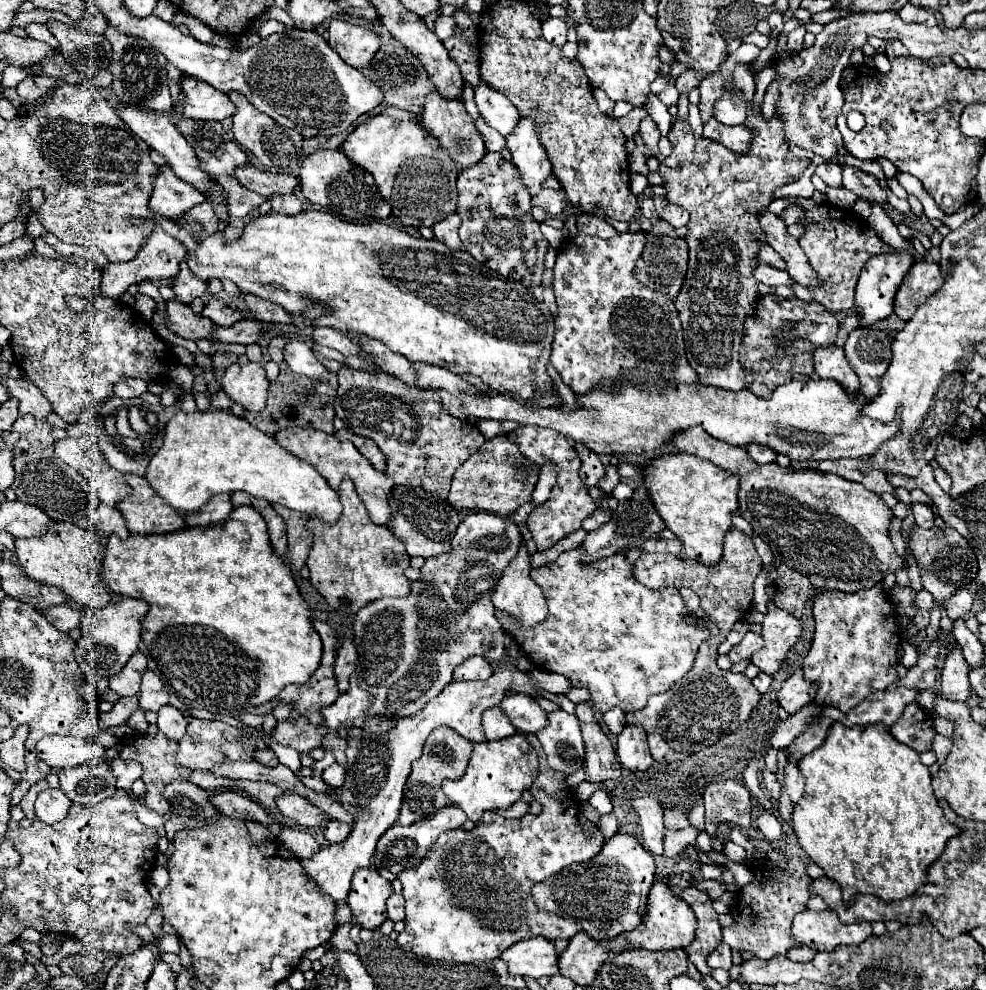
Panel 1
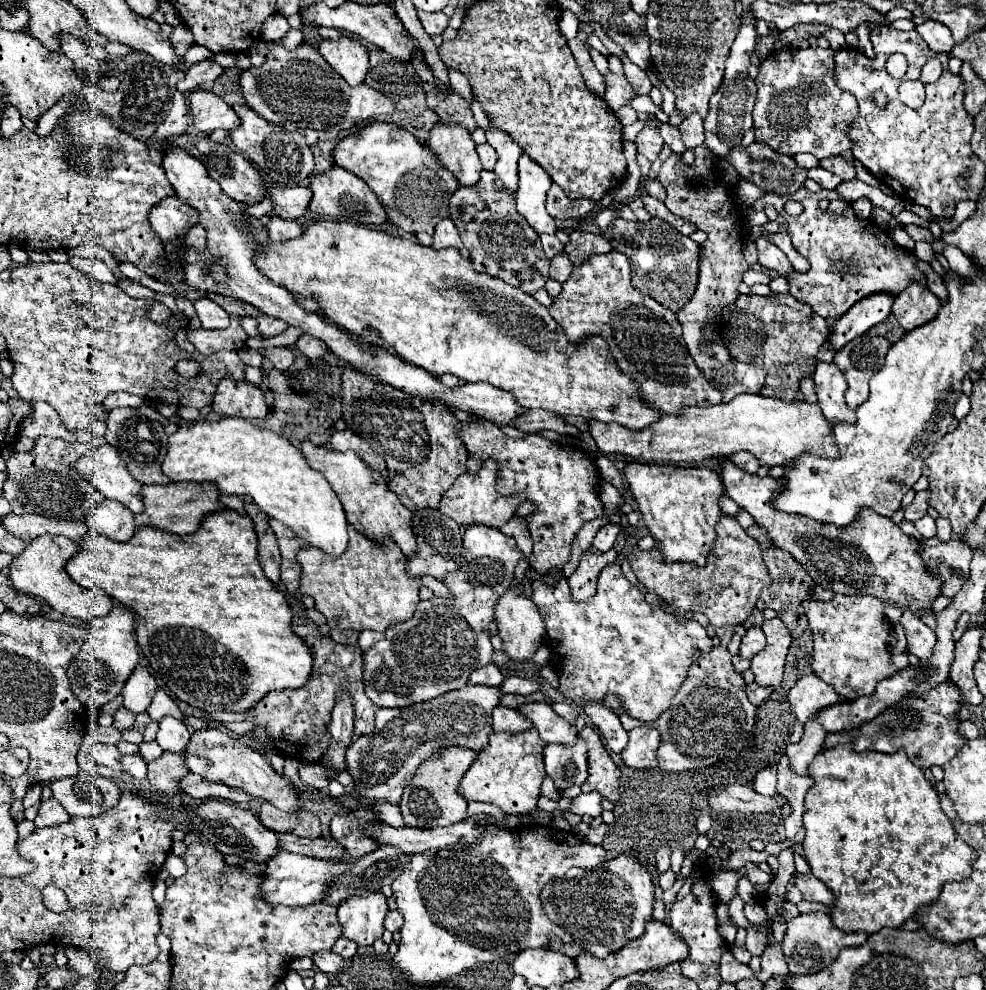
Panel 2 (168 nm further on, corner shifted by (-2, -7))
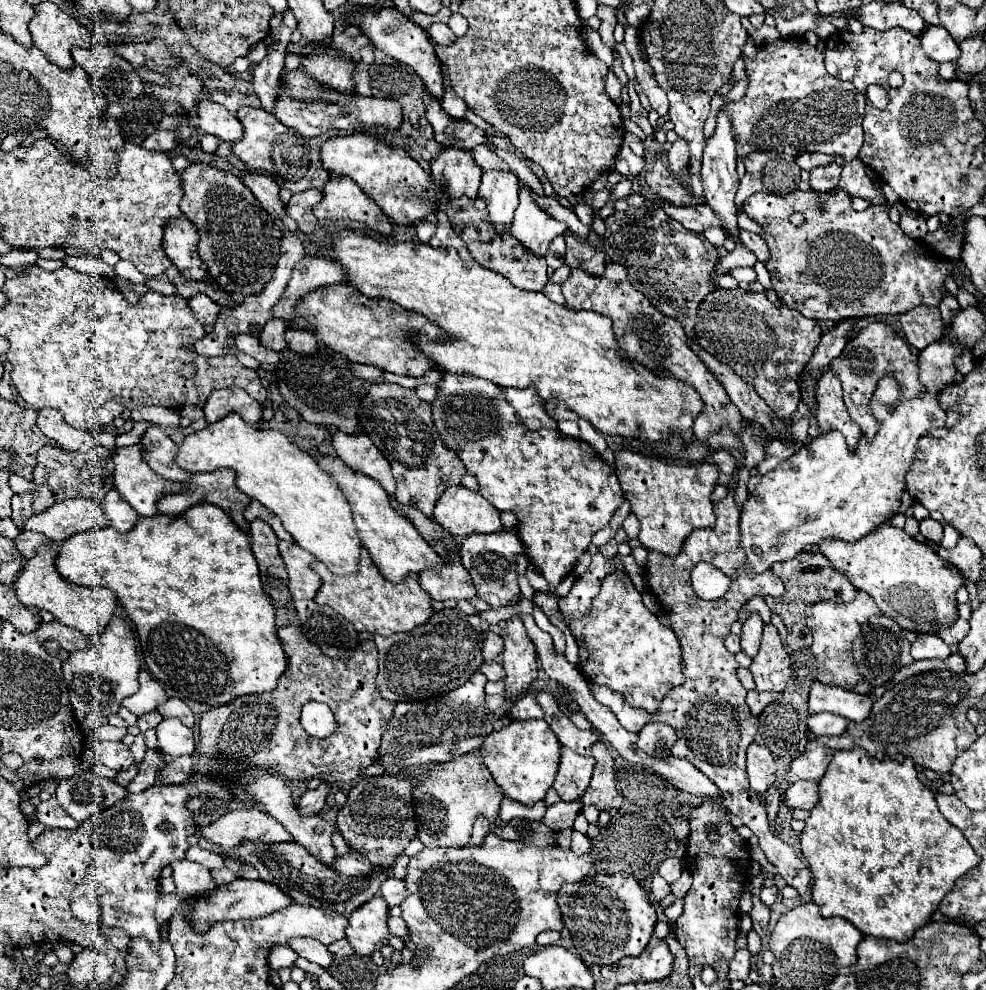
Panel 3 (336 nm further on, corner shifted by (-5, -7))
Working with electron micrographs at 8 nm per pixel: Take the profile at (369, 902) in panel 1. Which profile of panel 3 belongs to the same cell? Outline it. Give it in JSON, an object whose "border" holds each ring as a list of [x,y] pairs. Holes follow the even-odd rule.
{"border":[[[381,895],[373,897],[361,909],[357,909],[349,917],[349,925],[345,929],[349,945],[357,955],[373,955],[389,941],[389,907]]]}

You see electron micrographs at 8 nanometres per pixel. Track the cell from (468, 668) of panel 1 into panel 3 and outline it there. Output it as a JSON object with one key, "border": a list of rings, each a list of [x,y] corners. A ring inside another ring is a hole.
{"border":[[[485,661],[479,669],[481,673],[485,673],[485,677],[489,681],[499,681],[499,679],[505,679],[505,669],[499,661]]]}

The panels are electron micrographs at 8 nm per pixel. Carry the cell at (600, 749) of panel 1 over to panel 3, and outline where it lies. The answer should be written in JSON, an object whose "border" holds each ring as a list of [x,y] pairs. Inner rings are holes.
{"border":[[[603,741],[595,743],[593,749],[595,757],[595,769],[591,777],[591,785],[587,787],[585,795],[581,797],[583,805],[593,805],[599,811],[607,809],[619,809],[621,805],[621,793],[615,787],[615,769],[613,769],[613,757]]]}

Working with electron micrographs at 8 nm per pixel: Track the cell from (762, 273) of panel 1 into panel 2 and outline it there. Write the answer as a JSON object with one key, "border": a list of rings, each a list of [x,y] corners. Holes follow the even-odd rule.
{"border":[[[748,269],[744,273],[744,283],[746,285],[756,285],[756,283],[764,283],[764,285],[770,285],[770,277],[762,271],[754,271],[754,269]]]}

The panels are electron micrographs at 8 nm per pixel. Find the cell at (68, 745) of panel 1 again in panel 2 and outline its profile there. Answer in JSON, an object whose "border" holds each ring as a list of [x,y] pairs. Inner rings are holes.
{"border":[[[94,745],[90,747],[88,751],[88,757],[92,761],[96,761],[98,765],[104,765],[104,767],[110,767],[110,769],[116,769],[116,771],[122,771],[120,769],[120,751],[114,747],[114,745]]]}

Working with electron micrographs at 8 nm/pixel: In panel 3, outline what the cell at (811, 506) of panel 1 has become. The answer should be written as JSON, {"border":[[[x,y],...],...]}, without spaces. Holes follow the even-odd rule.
{"border":[[[883,523],[875,533],[847,543],[823,541],[819,551],[859,589],[873,597],[881,613],[915,633],[939,633],[957,621],[957,589],[965,583],[959,569],[943,561],[931,545],[919,543],[903,529]]]}

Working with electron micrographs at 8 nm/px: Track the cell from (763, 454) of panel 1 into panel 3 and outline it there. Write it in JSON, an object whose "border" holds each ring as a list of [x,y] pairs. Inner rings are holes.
{"border":[[[715,451],[713,455],[711,455],[711,461],[713,461],[713,465],[717,465],[717,469],[721,471],[721,473],[725,473],[725,475],[733,475],[735,473],[735,459],[731,457],[731,453],[727,453],[727,451]]]}

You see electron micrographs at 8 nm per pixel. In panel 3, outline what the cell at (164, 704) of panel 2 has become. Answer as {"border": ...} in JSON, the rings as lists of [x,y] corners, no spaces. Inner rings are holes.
{"border":[[[171,697],[169,701],[165,701],[163,705],[157,707],[157,711],[163,715],[163,717],[177,717],[181,719],[187,727],[193,727],[195,725],[195,717],[193,717],[193,711],[177,697]]]}

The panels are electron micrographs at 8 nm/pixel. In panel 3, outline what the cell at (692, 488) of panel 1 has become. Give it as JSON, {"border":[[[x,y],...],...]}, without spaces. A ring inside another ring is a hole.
{"border":[[[617,451],[615,473],[625,499],[631,503],[631,513],[635,513],[641,525],[637,539],[645,549],[675,557],[693,529],[715,527],[713,503],[709,499],[719,475],[715,465],[679,465],[635,451]]]}

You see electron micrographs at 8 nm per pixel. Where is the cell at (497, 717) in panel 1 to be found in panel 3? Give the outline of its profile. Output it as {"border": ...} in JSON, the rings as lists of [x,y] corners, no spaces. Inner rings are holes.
{"border":[[[527,693],[521,699],[517,699],[513,703],[513,707],[509,709],[509,715],[513,719],[531,719],[531,717],[533,719],[543,719],[543,711],[541,711],[539,703],[535,701],[535,697],[537,697],[537,693]]]}

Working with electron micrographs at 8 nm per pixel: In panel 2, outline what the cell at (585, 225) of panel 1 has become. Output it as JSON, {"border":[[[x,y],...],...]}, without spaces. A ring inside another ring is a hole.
{"border":[[[572,231],[570,243],[564,247],[564,251],[568,253],[574,265],[580,265],[584,259],[588,259],[594,253],[600,253],[600,255],[608,253],[610,249],[612,249],[610,239],[606,239],[604,235],[594,235],[586,231]]]}

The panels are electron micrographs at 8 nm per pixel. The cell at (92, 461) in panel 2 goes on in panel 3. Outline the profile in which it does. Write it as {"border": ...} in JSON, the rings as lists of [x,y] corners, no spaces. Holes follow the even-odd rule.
{"border":[[[131,445],[131,447],[121,447],[115,451],[113,455],[113,461],[115,461],[115,471],[113,471],[113,487],[121,493],[121,497],[143,517],[151,517],[157,513],[157,501],[163,497],[163,495],[169,495],[169,493],[181,493],[183,485],[179,481],[167,481],[163,479],[161,475],[153,473],[151,467],[143,461],[143,455],[141,455],[141,445]]]}

